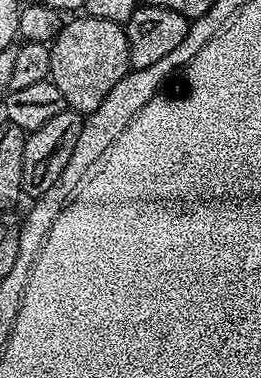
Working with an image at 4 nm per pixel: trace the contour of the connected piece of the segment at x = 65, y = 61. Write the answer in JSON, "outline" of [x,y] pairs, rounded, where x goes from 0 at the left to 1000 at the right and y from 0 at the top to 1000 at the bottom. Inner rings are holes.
{"outline":[[[280,42],[245,61],[226,95],[188,122],[195,138],[195,190],[188,206],[241,243],[253,283],[337,307],[410,265],[410,243],[471,212],[502,177],[490,148],[490,95],[483,71],[425,53],[364,53],[337,42]]]}

